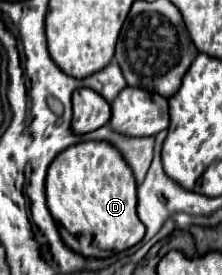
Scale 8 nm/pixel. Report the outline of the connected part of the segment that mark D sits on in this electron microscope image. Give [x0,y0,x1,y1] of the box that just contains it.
[45,141,145,259]

